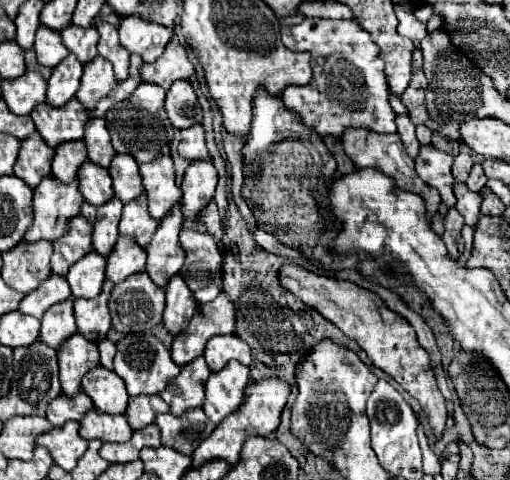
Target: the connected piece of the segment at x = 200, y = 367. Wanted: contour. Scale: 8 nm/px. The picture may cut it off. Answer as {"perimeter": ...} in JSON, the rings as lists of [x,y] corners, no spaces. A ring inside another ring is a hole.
{"perimeter":[[[196,358],[194,364],[186,364],[168,390],[160,392],[162,400],[170,406],[170,414],[182,416],[186,410],[200,408],[204,402],[204,382],[208,376],[210,370],[204,358]]]}

